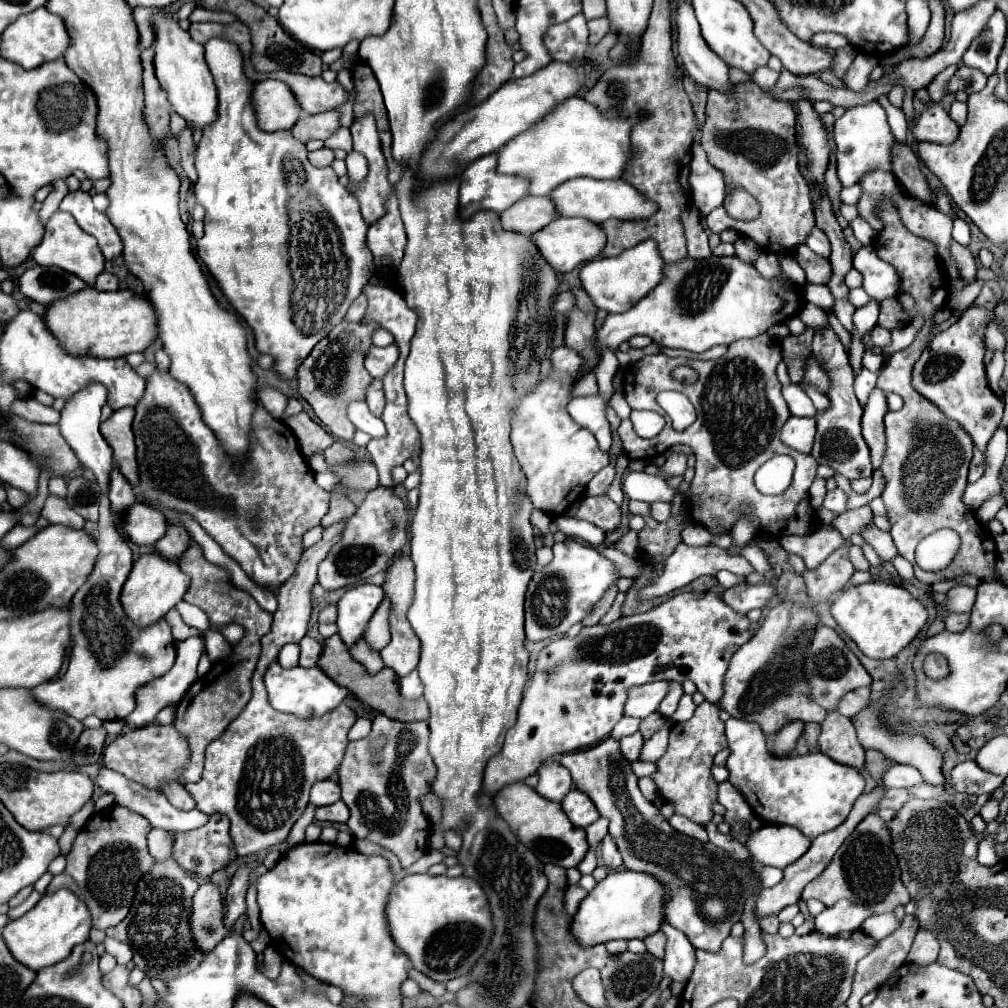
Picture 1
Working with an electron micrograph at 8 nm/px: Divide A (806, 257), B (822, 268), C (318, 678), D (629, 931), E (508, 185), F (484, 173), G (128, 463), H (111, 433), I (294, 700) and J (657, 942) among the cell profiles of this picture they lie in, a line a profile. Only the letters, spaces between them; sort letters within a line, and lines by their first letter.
A B
C I
D
E F
G H
J

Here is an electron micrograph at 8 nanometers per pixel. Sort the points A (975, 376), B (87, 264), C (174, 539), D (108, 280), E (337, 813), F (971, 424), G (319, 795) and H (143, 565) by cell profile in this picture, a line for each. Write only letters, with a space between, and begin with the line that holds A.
A F
B
C
D
E
G
H

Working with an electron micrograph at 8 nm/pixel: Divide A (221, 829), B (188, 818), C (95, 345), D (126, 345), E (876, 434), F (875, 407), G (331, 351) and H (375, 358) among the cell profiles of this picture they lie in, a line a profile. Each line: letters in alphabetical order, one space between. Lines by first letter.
A
B
C D
E F
G
H

